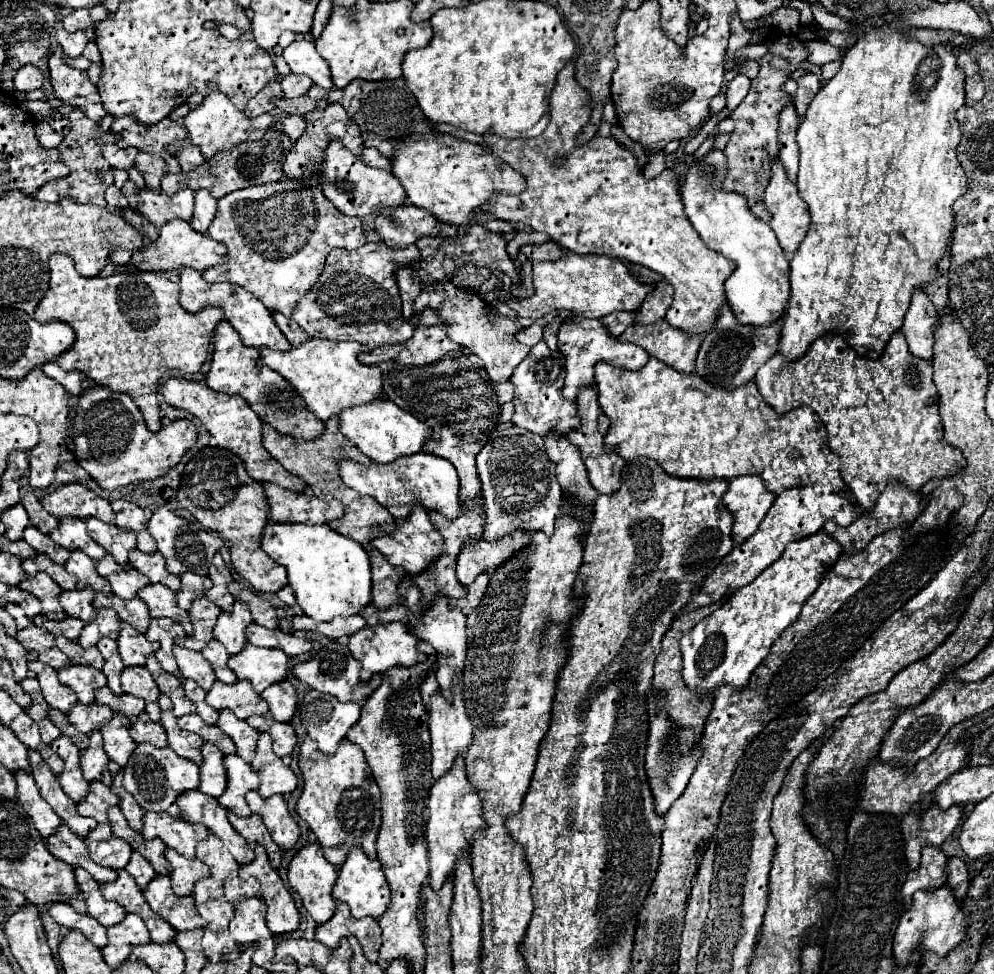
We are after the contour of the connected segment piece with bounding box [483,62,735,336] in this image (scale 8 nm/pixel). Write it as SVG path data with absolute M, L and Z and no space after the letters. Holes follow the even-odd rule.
M569 62L563 68L563 72L559 72L557 84L549 100L551 120L541 136L505 140L493 134L485 134L485 142L489 144L491 152L503 162L507 162L513 170L521 172L521 176L525 176L527 190L521 192L521 196L497 194L493 196L493 200L489 200L489 204L485 204L483 212L493 214L495 218L511 222L511 224L525 222L535 232L549 234L553 242L561 244L565 250L571 250L577 254L603 254L609 258L627 260L631 264L641 264L645 268L659 272L675 288L675 300L671 308L667 310L665 320L673 328L679 328L687 334L705 336L715 326L719 310L727 302L723 284L735 270L735 264L723 254L709 250L703 244L703 240L697 236L693 224L683 212L683 202L679 196L679 180L669 168L665 168L661 176L647 180L639 172L635 156L629 150L625 150L621 144L617 144L613 136L603 138L595 134L585 146L575 144L577 134L583 130L583 126L589 124L591 108L585 108L585 92L581 92L581 86L573 78L573 70L575 66L573 62ZM557 158L565 158L563 166L553 166Z

